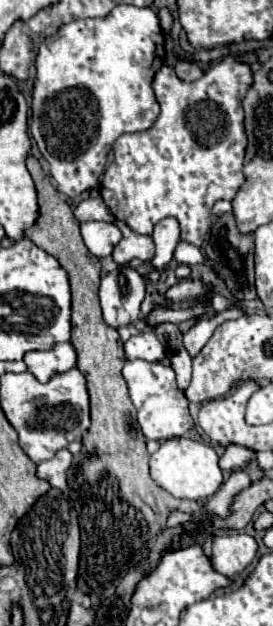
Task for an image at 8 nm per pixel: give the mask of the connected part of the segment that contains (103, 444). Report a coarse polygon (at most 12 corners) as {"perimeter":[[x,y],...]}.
{"perimeter":[[38,158],[26,238],[72,290],[92,424],[68,472],[78,590],[106,598],[172,510],[98,304],[100,262]]}

